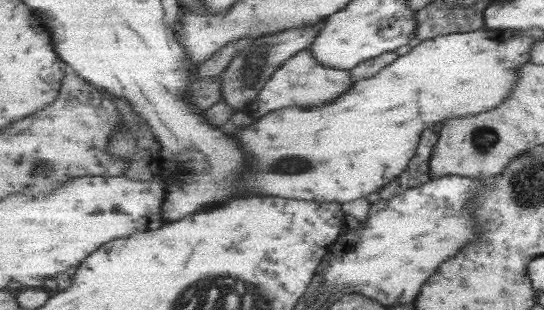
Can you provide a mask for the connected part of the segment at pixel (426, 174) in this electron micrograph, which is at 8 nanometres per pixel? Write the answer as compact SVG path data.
M428 128L429 132L424 132L422 140L418 146L418 152L414 159L407 167L407 171L397 179L397 181L389 184L381 191L381 199L389 200L399 194L409 190L410 188L419 187L432 180L431 177L431 159L434 146L440 137L439 130Z

